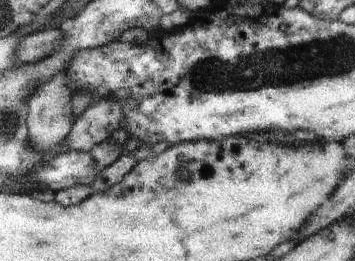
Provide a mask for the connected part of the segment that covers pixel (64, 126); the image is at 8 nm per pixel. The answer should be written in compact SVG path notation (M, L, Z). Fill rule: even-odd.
M66 71L60 72L54 79L42 84L36 89L36 93L30 97L27 117L28 137L39 150L44 150L46 153L50 153L52 150L60 151L61 143L68 139L72 133L77 122L77 118L74 116L74 105L72 105L73 96L71 77Z

